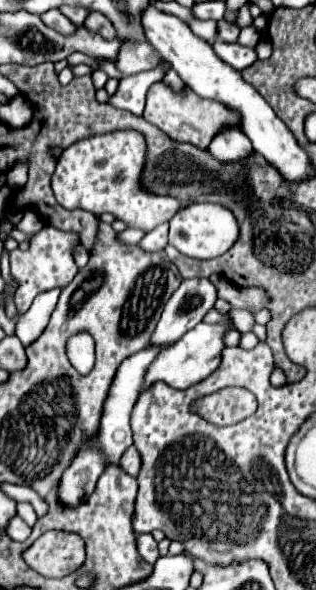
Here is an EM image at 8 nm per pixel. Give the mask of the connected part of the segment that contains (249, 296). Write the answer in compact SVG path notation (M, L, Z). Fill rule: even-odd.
M213 274L209 277L210 281L215 285L217 296L227 300L233 308L247 308L249 312L257 312L261 310L261 306L267 304L265 292L257 290L257 288L249 288L249 290L239 290L237 286L233 286L227 278Z

